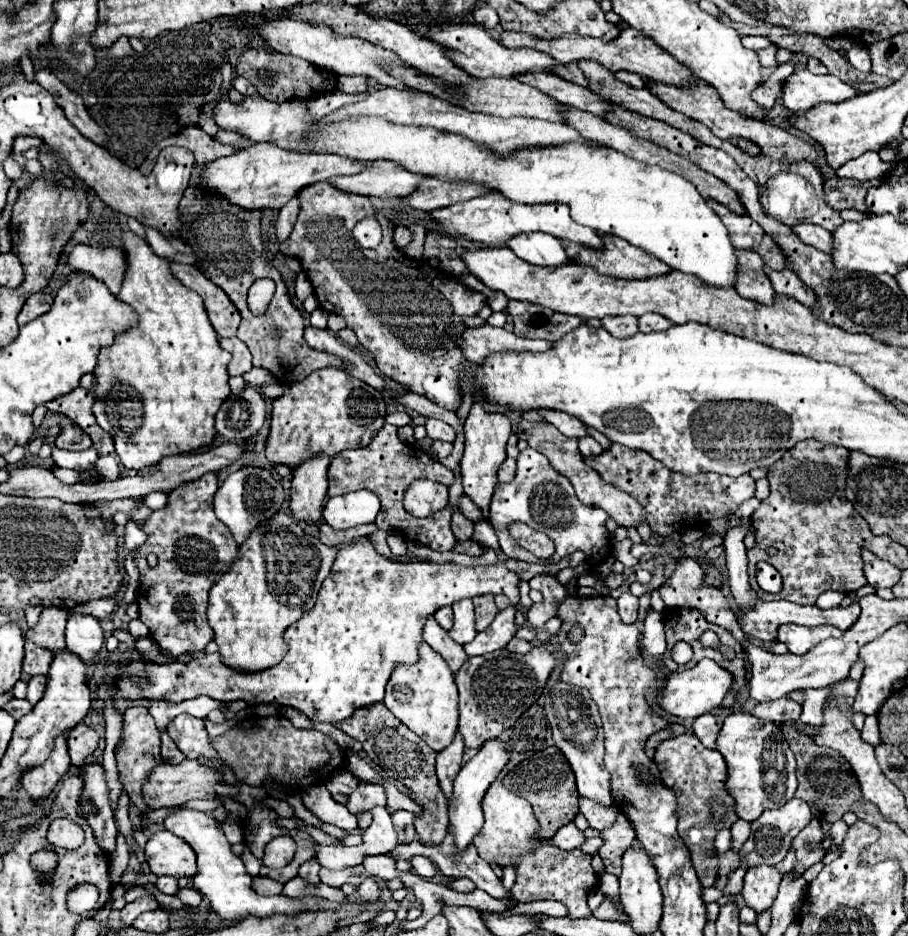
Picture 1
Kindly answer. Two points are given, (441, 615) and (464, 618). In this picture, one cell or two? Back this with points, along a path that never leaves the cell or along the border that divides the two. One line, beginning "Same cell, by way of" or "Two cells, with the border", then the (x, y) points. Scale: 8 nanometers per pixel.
Two cells, with the border (448, 631), (453, 627), (454, 624), (454, 614), (451, 606)

